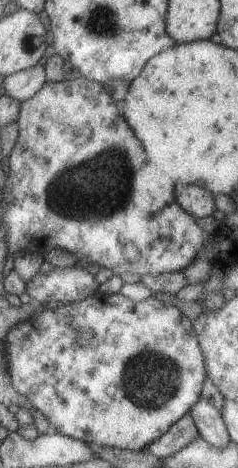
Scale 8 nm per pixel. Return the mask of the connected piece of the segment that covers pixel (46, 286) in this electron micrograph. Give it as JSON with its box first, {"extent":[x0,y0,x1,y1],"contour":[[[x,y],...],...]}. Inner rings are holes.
{"extent":[27,267,99,305],"contour":[[[53,267],[46,274],[36,273],[27,282],[27,292],[32,300],[44,305],[52,302],[73,303],[98,293],[99,282],[95,274],[86,269]]]}

